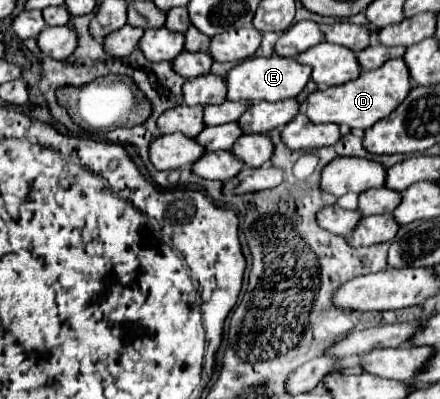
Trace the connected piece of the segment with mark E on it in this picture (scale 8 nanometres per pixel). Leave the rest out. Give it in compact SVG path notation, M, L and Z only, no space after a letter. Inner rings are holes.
M271 55L271 57L253 57L247 59L239 65L235 65L227 75L227 99L229 101L281 101L287 97L297 97L307 81L311 79L311 67L309 65L301 65L295 59L287 59L281 55Z

